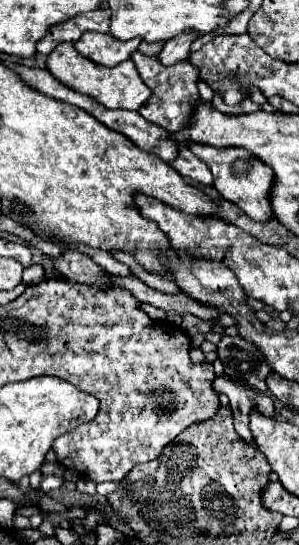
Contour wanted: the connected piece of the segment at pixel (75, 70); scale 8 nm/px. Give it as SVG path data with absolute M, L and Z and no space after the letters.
M62 43L62 45L54 47L54 51L46 59L46 69L64 85L72 87L78 93L96 97L96 101L100 101L108 109L136 111L150 97L150 89L146 89L146 85L140 79L136 65L132 61L122 61L122 65L114 65L114 67L106 69L102 65L94 65L94 61L86 61L86 57L82 57L70 43Z

